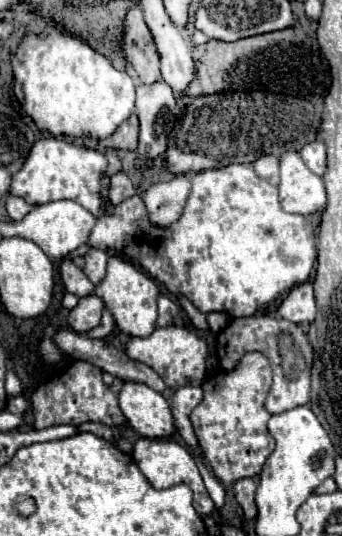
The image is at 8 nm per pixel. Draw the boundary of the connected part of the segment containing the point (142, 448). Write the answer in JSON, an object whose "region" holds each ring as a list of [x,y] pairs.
{"region":[[[140,438],[134,444],[132,456],[134,456],[140,472],[146,476],[146,480],[154,488],[164,490],[164,488],[170,488],[170,486],[176,486],[176,484],[186,484],[194,492],[194,510],[202,518],[212,514],[214,502],[212,502],[212,498],[208,496],[208,492],[204,488],[204,482],[202,482],[202,476],[200,476],[200,472],[196,468],[196,462],[194,462],[192,454],[186,448],[182,448],[178,442],[174,442],[174,440],[148,440],[148,438]]]}

